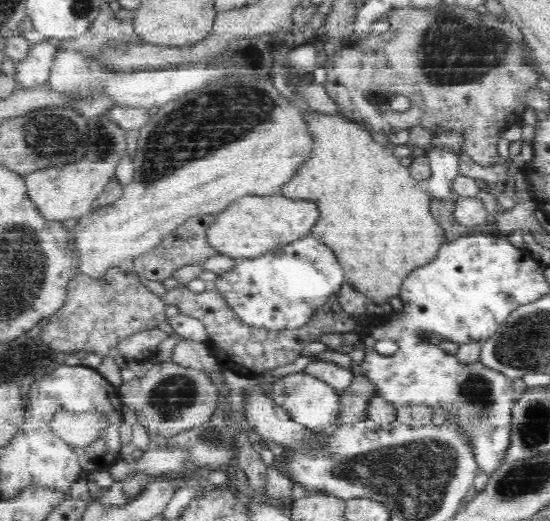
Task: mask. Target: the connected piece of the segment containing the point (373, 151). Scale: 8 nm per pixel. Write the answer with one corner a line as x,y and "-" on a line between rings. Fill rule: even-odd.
306,110
305,124
309,125
308,133
313,139
313,154
310,154
310,157
301,163
301,168
298,169
296,175
288,183
282,185
279,193
284,198
309,200
316,203
319,210
319,219
311,229
312,233
314,233
314,238
334,251
340,265
344,268
345,283
351,285
360,293
364,293
367,298
374,299
376,303
384,303
386,299
390,299
394,295
399,295
402,282
413,272
413,269
420,268
428,264
430,260
433,260
438,255
440,246
446,242
444,230
431,213
432,199
428,196
428,193
420,189
420,183
412,178
409,169
402,166
398,158
394,157
391,145
382,145
374,141
371,133
366,131
361,125
351,122
342,116
312,113
308,110

